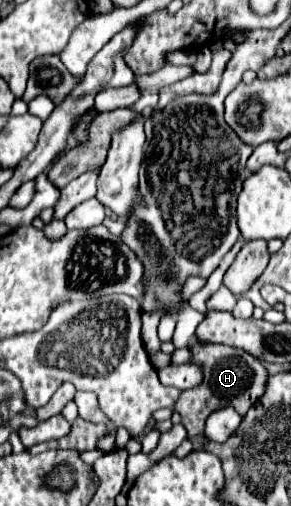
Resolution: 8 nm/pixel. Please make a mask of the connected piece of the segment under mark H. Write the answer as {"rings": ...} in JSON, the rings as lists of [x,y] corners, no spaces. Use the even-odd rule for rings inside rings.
{"rings":[[[191,345],[193,351],[193,361],[203,365],[205,371],[205,379],[199,387],[195,389],[187,389],[179,395],[177,403],[175,403],[175,411],[181,415],[183,425],[189,433],[191,439],[201,437],[203,435],[203,427],[205,427],[205,419],[211,411],[221,409],[225,405],[237,405],[239,415],[245,415],[247,409],[263,395],[265,389],[265,381],[267,381],[267,371],[261,365],[259,359],[255,359],[253,355],[249,355],[243,349],[237,347],[229,347],[229,345]]]}

